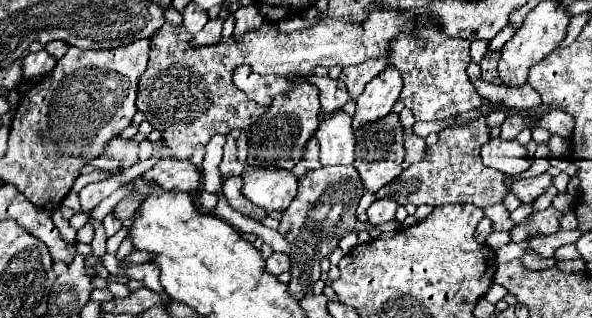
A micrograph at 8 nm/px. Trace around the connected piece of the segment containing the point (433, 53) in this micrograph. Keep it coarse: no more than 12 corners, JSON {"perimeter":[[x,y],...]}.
{"perimeter":[[430,19],[408,23],[390,59],[344,67],[350,99],[386,65],[416,121],[446,119],[488,101],[466,75],[466,39]]}

